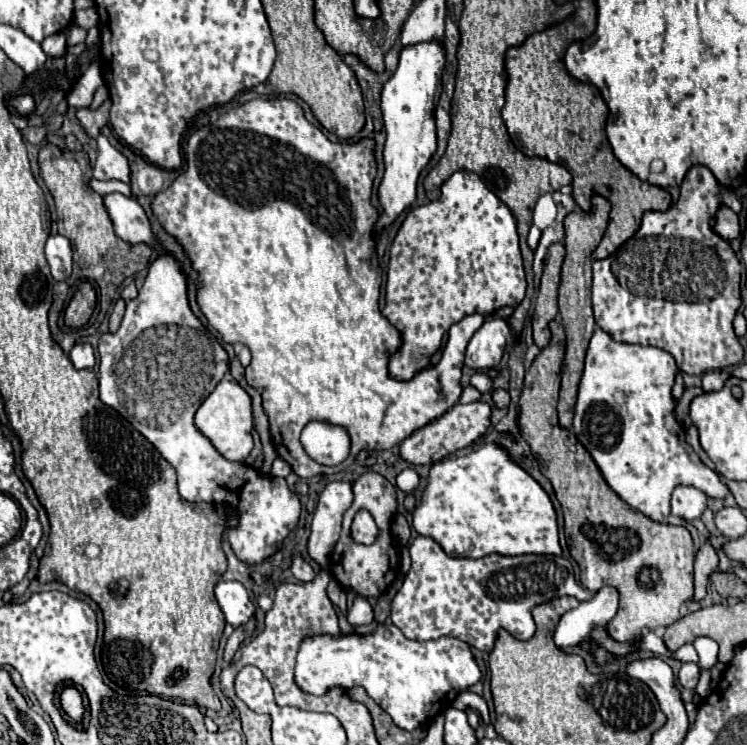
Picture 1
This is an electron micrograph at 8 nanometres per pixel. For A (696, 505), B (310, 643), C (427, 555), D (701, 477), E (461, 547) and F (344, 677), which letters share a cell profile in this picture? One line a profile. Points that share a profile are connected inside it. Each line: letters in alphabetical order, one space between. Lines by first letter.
A
B F
C
D
E

